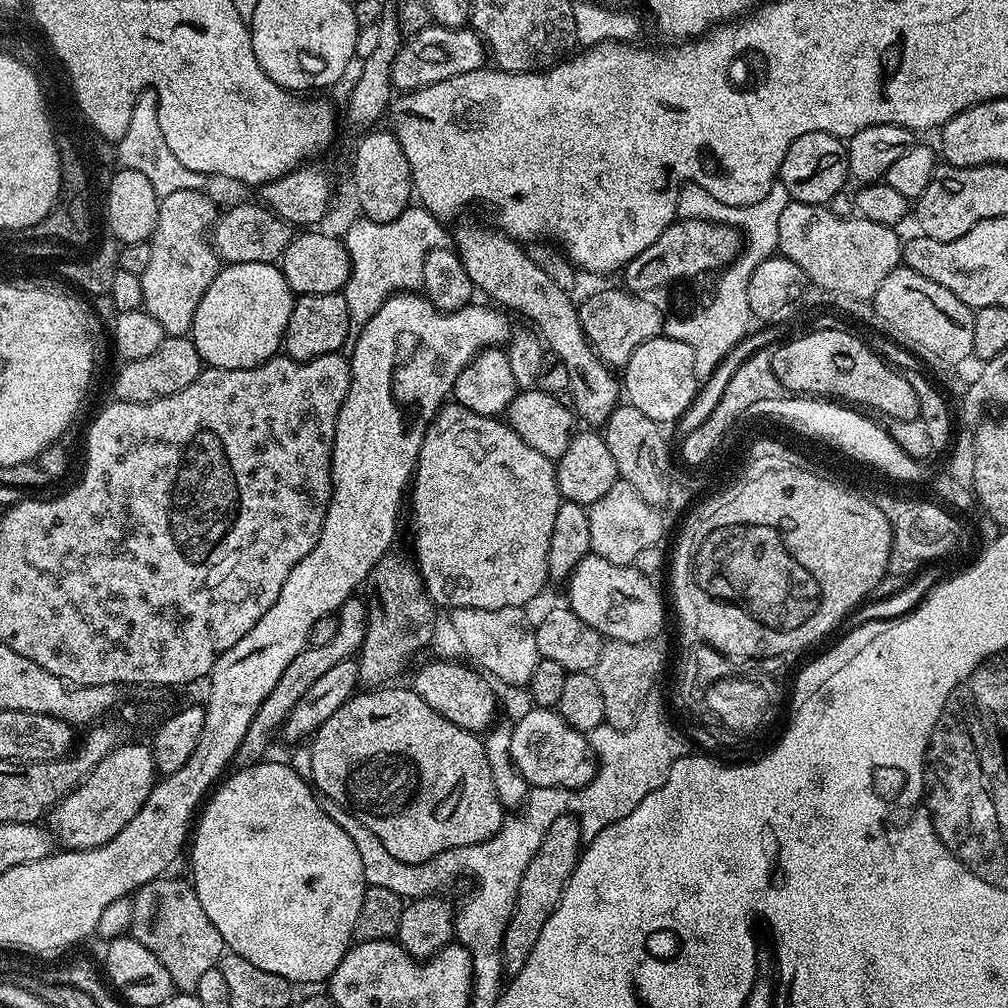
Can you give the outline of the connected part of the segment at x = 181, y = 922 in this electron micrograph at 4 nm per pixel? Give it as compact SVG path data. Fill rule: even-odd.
M165 874L137 888L131 902L134 918L130 935L166 966L173 989L195 993L202 974L217 967L226 952L222 934L218 934L214 922L206 918L206 910L202 910L195 888L187 879L175 880L172 874Z

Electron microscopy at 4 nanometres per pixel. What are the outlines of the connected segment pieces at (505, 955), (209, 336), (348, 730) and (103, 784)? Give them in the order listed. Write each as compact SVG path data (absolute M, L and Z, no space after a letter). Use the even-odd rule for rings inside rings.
M571 814L559 816L550 826L550 830L546 830L546 838L542 840L542 846L538 848L528 864L528 869L522 874L516 891L516 905L510 910L510 915L507 917L508 925L500 936L498 955L505 973L515 974L522 970L522 966L526 966L530 958L530 950L534 950L534 942L538 942L538 934L542 934L542 926L546 926L550 914L554 914L564 893L564 885L567 884L577 862L580 861L581 851L579 820Z
M246 262L221 267L202 294L190 339L201 361L213 368L253 368L281 351L294 293L276 264Z
M380 686L353 694L310 740L311 783L321 797L338 802L370 834L374 834L407 864L425 864L430 858L451 848L465 848L486 842L500 830L506 810L500 804L492 781L492 767L486 758L484 741L479 735L438 714L411 687Z
M125 742L116 747L98 766L94 766L84 783L53 806L46 817L46 827L65 849L102 848L114 834L142 810L150 790L156 785L158 773L147 743Z

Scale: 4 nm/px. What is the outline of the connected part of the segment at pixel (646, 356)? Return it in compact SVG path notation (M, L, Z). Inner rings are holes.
M663 334L642 342L622 369L622 392L627 403L661 426L667 426L671 420L672 423L679 421L680 415L696 397L697 387L694 350L690 350L686 342L678 342Z

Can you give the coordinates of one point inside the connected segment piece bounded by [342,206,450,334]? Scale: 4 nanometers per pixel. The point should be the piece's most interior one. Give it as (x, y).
(386, 256)

